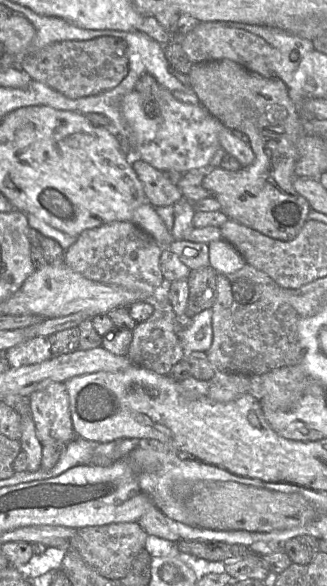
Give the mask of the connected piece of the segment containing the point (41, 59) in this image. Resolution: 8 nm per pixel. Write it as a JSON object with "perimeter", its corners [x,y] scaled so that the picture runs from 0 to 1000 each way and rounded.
{"perimeter":[[[312,61],[275,68],[196,68],[165,72],[86,92],[61,94],[58,114],[83,123],[98,137],[119,138],[196,164],[235,169],[312,159],[355,148],[391,126],[391,77],[364,63]]]}

